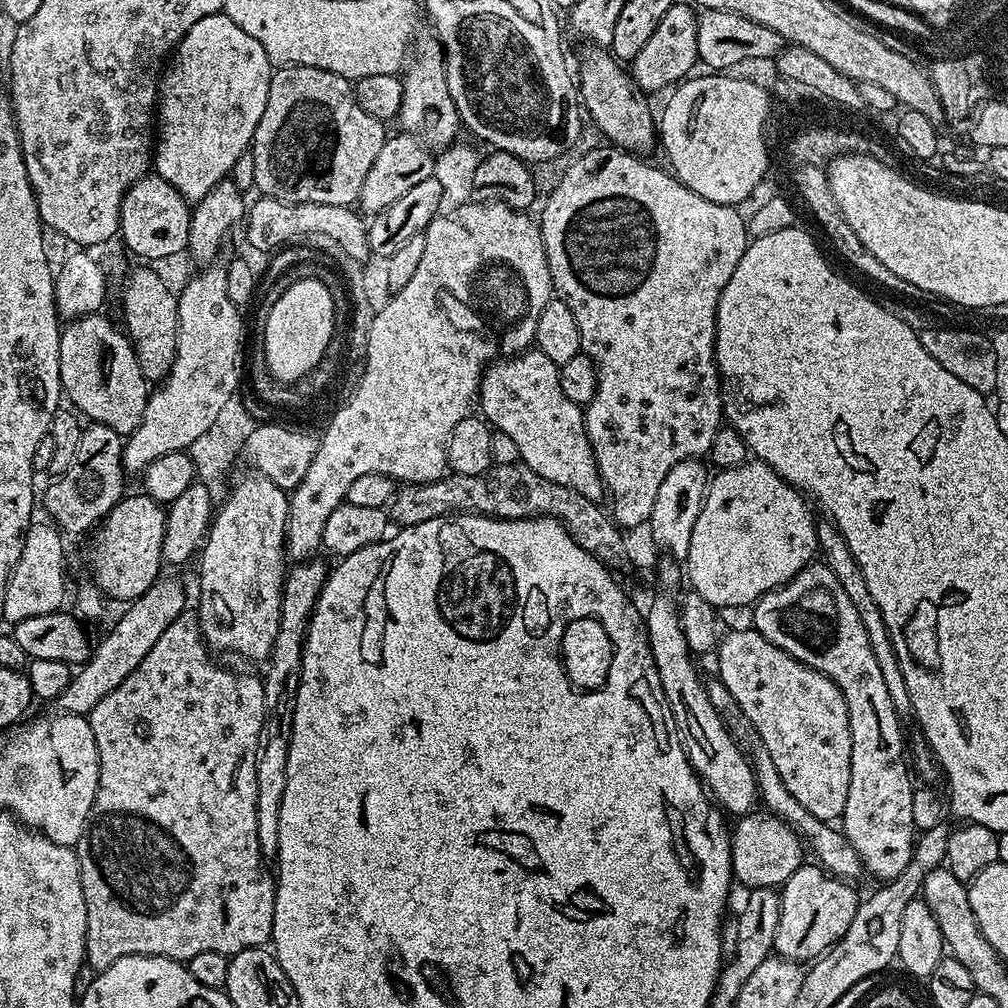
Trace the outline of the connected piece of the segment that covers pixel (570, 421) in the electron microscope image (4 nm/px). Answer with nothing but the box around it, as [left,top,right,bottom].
[478,350,605,502]

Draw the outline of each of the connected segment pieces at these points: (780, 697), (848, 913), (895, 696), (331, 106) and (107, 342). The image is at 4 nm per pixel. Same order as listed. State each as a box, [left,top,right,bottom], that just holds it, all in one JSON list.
[[714,626,852,821],[775,863,858,962],[816,520,913,722],[250,66,386,205],[60,314,150,438]]

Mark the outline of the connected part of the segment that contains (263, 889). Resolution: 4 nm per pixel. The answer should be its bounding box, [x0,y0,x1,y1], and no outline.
[75,610,276,973]

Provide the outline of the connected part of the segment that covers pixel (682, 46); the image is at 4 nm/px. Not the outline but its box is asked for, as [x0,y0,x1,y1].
[630,2,697,94]

